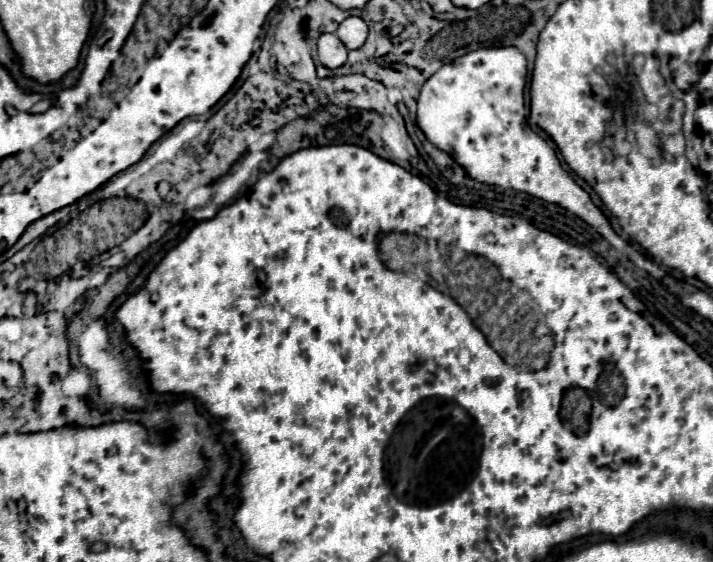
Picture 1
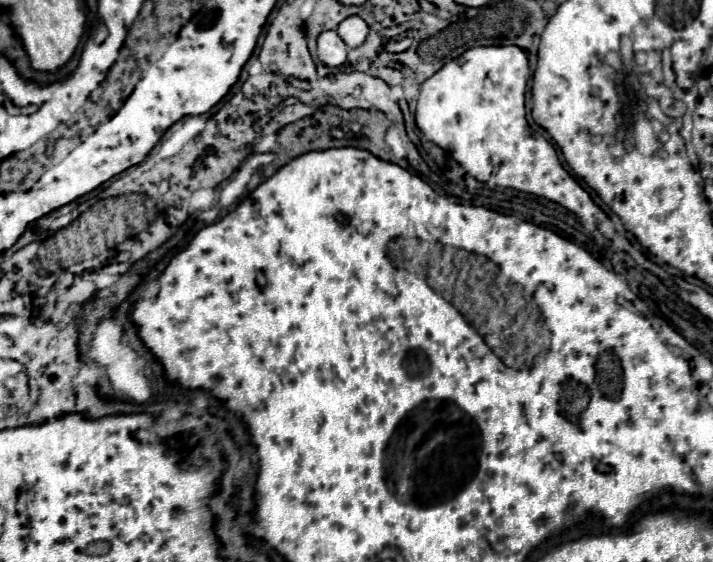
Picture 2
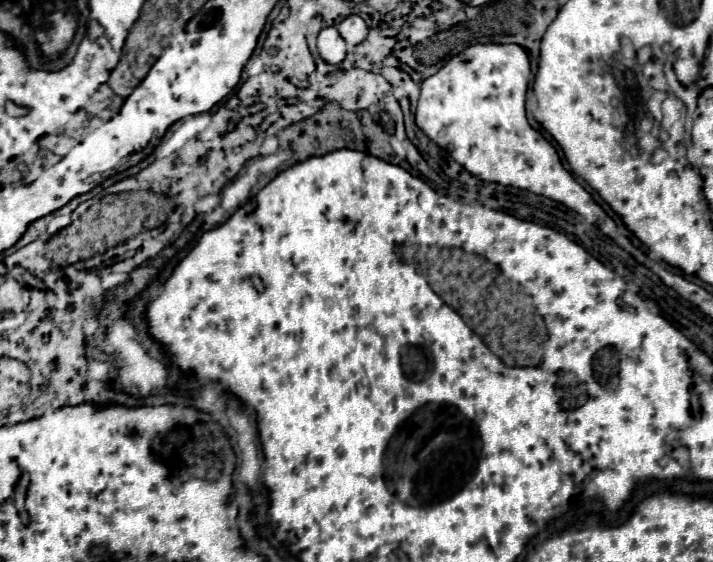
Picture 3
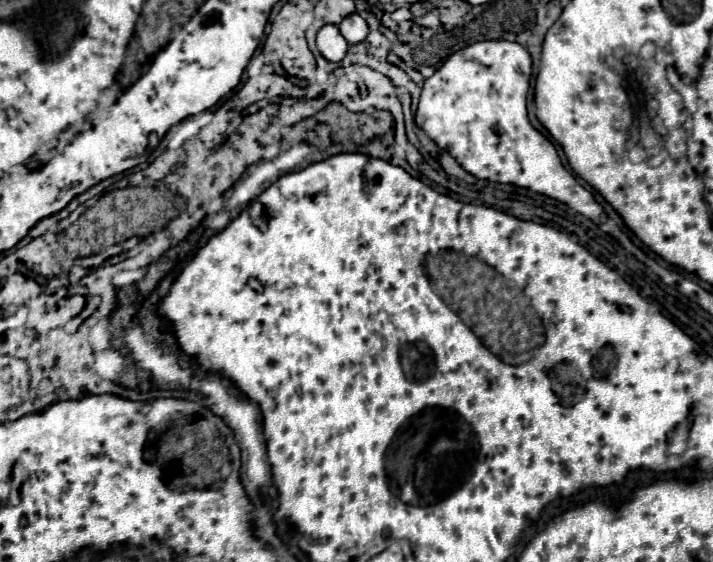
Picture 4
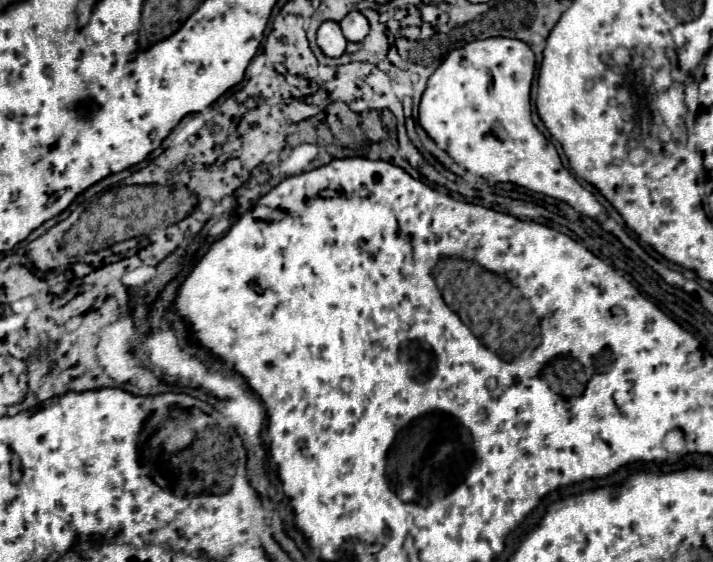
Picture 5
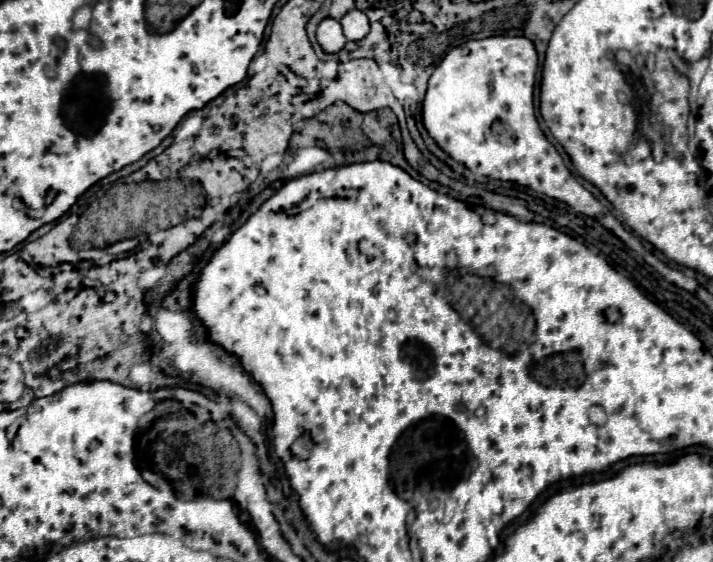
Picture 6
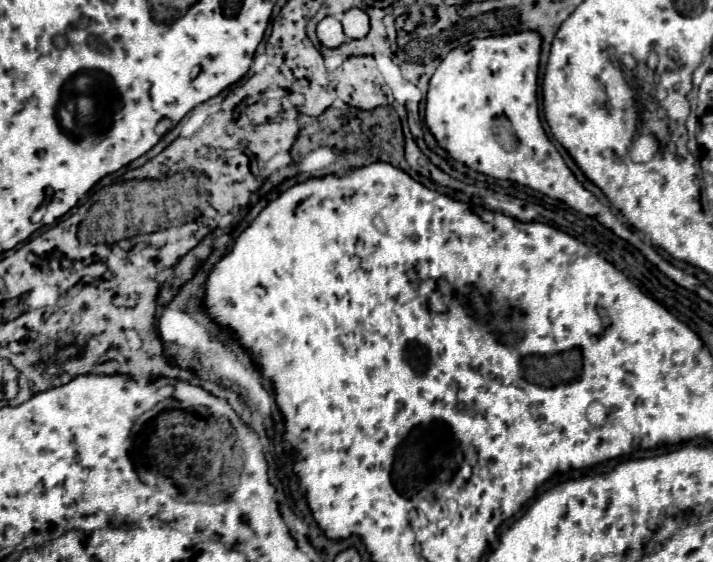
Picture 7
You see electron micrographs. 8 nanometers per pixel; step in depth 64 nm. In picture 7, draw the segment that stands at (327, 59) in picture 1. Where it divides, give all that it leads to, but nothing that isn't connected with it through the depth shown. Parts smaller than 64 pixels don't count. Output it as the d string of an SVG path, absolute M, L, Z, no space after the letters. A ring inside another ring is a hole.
M326 16L322 22L318 22L316 34L318 34L320 44L326 46L326 48L338 48L340 44L344 44L348 40L344 36L344 30L342 30L340 20L334 18L334 16Z

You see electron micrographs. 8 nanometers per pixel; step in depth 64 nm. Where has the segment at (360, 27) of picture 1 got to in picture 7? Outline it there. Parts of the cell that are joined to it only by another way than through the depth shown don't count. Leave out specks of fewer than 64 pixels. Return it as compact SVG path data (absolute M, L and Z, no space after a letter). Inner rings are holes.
M352 8L348 12L342 14L340 18L342 26L344 26L344 34L348 38L364 38L370 30L370 22L368 22L368 14L362 12L360 8Z

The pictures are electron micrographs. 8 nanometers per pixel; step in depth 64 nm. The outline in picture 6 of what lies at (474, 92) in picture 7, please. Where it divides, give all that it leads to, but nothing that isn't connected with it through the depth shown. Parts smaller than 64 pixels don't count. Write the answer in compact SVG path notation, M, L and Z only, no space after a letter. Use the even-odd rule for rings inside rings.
M490 36L484 40L470 40L450 50L444 56L444 62L436 66L434 74L428 80L428 92L422 102L424 128L444 152L448 152L456 162L464 164L468 170L494 178L494 180L516 182L517 185L532 188L534 192L542 192L550 198L562 200L568 206L576 208L576 212L580 214L596 216L604 210L604 206L578 184L578 180L564 166L558 150L546 140L546 136L538 128L538 120L534 116L534 102L532 102L536 68L538 68L538 54L536 54L534 42L528 38ZM494 120L504 120L508 124L508 128L514 134L516 144L500 144L494 138L492 134Z

